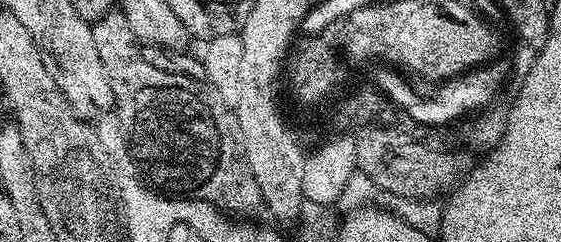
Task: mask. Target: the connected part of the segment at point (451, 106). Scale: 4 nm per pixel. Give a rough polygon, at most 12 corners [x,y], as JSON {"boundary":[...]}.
{"boundary":[[500,57],[449,79],[437,99],[391,73],[379,87],[423,125],[452,124],[488,106],[509,79]]}

